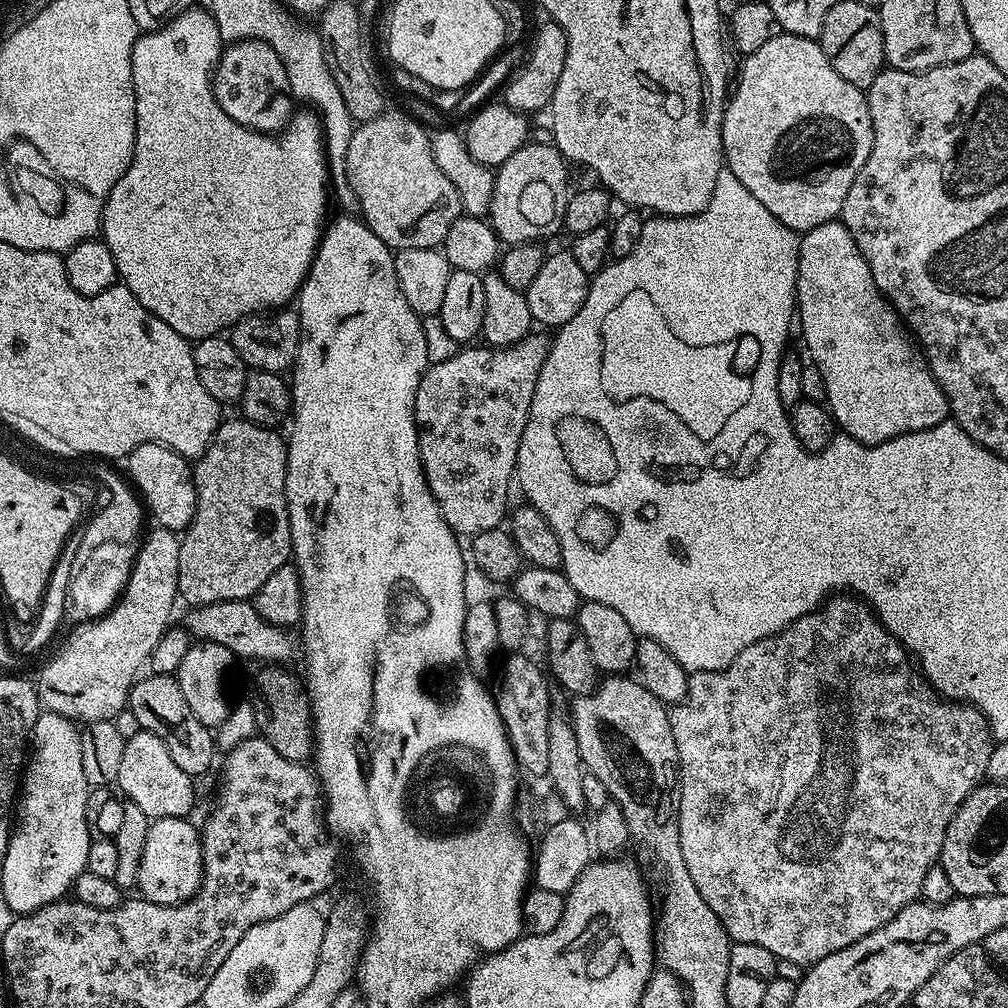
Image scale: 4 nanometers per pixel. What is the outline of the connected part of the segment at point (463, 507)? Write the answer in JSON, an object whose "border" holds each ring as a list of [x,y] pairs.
{"border":[[[529,334],[524,336],[517,344],[512,344],[509,348],[493,348],[491,346],[483,346],[484,348],[472,348],[476,346],[461,347],[456,350],[460,352],[454,353],[453,356],[448,356],[445,360],[438,361],[437,364],[435,361],[424,371],[424,375],[421,376],[418,382],[418,390],[416,391],[416,426],[420,438],[420,461],[424,467],[424,477],[438,502],[438,506],[442,510],[442,514],[446,518],[446,522],[450,525],[452,531],[461,537],[471,538],[478,535],[482,530],[499,528],[505,523],[506,513],[510,508],[510,503],[508,504],[508,487],[511,484],[513,487],[514,484],[516,455],[518,454],[518,446],[522,438],[522,430],[526,430],[526,422],[530,414],[530,402],[534,398],[534,390],[538,386],[540,371],[546,362],[550,347],[549,337],[536,335]]]}

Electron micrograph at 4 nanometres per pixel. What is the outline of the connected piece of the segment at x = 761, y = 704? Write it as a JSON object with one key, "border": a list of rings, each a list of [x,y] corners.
{"border":[[[856,594],[833,595],[825,600],[817,611],[798,618],[778,634],[774,634],[770,638],[762,638],[758,642],[754,642],[754,646],[746,646],[746,650],[742,650],[742,654],[738,654],[734,658],[734,662],[730,662],[722,670],[691,673],[688,677],[686,698],[669,711],[668,717],[670,718],[670,730],[674,734],[678,765],[676,817],[678,818],[678,838],[682,846],[682,862],[686,862],[686,870],[690,870],[690,878],[693,880],[694,886],[698,886],[698,894],[702,894],[702,898],[706,898],[706,906],[710,906],[710,910],[714,910],[714,914],[718,914],[718,922],[722,922],[722,926],[728,931],[729,940],[737,944],[766,946],[766,950],[770,950],[770,954],[774,954],[777,959],[785,959],[803,966],[817,964],[819,960],[826,958],[826,954],[834,954],[834,950],[842,950],[846,946],[858,942],[858,938],[866,938],[866,934],[870,934],[874,930],[878,930],[878,926],[890,922],[890,918],[894,918],[894,914],[901,912],[907,904],[913,903],[920,896],[922,878],[926,878],[928,871],[939,861],[940,851],[944,845],[944,835],[958,806],[975,788],[980,787],[988,775],[988,763],[994,747],[994,737],[992,731],[988,729],[984,715],[967,703],[953,702],[939,696],[932,689],[932,685],[914,667],[910,653],[901,646],[900,640],[887,632],[876,613]]]}

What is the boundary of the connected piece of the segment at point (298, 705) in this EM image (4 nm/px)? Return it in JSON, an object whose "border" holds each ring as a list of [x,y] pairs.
{"border":[[[270,664],[261,667],[261,672],[252,680],[250,703],[256,709],[256,726],[259,735],[264,737],[282,758],[307,761],[314,752],[314,733],[310,720],[310,705],[305,685],[287,667]]]}

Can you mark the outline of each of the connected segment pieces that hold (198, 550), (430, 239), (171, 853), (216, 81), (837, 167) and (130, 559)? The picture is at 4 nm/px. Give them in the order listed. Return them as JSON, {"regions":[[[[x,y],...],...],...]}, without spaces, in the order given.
{"regions":[[[[243,418],[225,419],[216,429],[207,450],[195,461],[192,481],[196,487],[196,513],[182,533],[178,554],[179,599],[188,606],[217,604],[231,600],[251,601],[256,592],[278,570],[289,563],[292,535],[286,502],[288,446],[272,426],[255,424]]],[[[385,110],[372,120],[366,120],[357,123],[356,129],[352,132],[350,138],[350,150],[346,150],[346,181],[347,187],[352,187],[352,192],[356,195],[356,200],[360,203],[359,215],[370,230],[374,230],[374,234],[378,234],[378,238],[382,238],[382,242],[393,250],[402,248],[440,248],[444,239],[450,233],[456,219],[462,215],[460,199],[458,198],[458,190],[454,190],[454,182],[450,182],[450,178],[446,178],[446,174],[442,174],[442,170],[438,170],[438,162],[434,162],[434,154],[432,153],[432,141],[429,133],[424,133],[424,128],[412,116],[407,116],[404,112],[391,112]]],[[[179,816],[178,818],[162,818],[153,820],[144,832],[144,845],[142,858],[138,866],[136,888],[143,899],[155,904],[181,904],[186,902],[200,889],[202,878],[202,846],[200,845],[200,832],[191,824],[191,819]]],[[[237,40],[225,48],[212,74],[212,93],[218,106],[234,122],[255,132],[275,134],[283,130],[294,115],[294,97],[282,58],[264,40]]],[[[781,34],[770,38],[770,42],[766,42],[766,46],[762,46],[762,50],[754,50],[754,54],[744,56],[742,62],[744,65],[740,68],[740,81],[737,84],[735,81],[724,105],[722,146],[724,147],[725,165],[734,174],[734,178],[738,178],[738,182],[742,182],[742,186],[746,186],[746,190],[750,190],[750,194],[754,194],[754,198],[758,198],[758,202],[762,202],[762,206],[766,206],[766,210],[770,210],[770,214],[774,214],[774,218],[778,218],[778,222],[782,222],[797,234],[809,232],[814,230],[814,226],[822,226],[826,222],[837,219],[842,210],[842,202],[846,202],[846,193],[850,191],[850,182],[854,182],[858,170],[862,170],[866,158],[870,158],[870,150],[874,142],[867,95],[850,82],[846,82],[846,78],[842,78],[842,74],[838,74],[838,70],[834,70],[834,66],[830,66],[819,43],[806,36]]],[[[132,536],[124,540],[100,540],[96,548],[88,548],[87,555],[81,555],[72,563],[70,582],[66,586],[64,620],[69,625],[87,624],[89,620],[98,620],[112,609],[120,599],[120,593],[128,585],[128,575],[136,562],[138,542]]]]}

